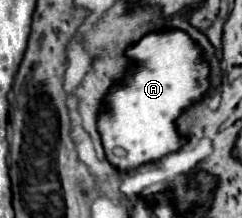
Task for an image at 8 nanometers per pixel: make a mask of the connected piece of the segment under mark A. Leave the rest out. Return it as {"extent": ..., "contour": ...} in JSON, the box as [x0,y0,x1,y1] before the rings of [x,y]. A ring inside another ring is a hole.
{"extent":[99,31,209,171],"contour":[[[183,31],[147,35],[129,51],[139,65],[123,87],[113,87],[105,99],[109,113],[99,117],[99,133],[111,165],[127,171],[180,149],[182,142],[175,135],[173,121],[209,87],[209,69],[199,55],[201,49]]]}

